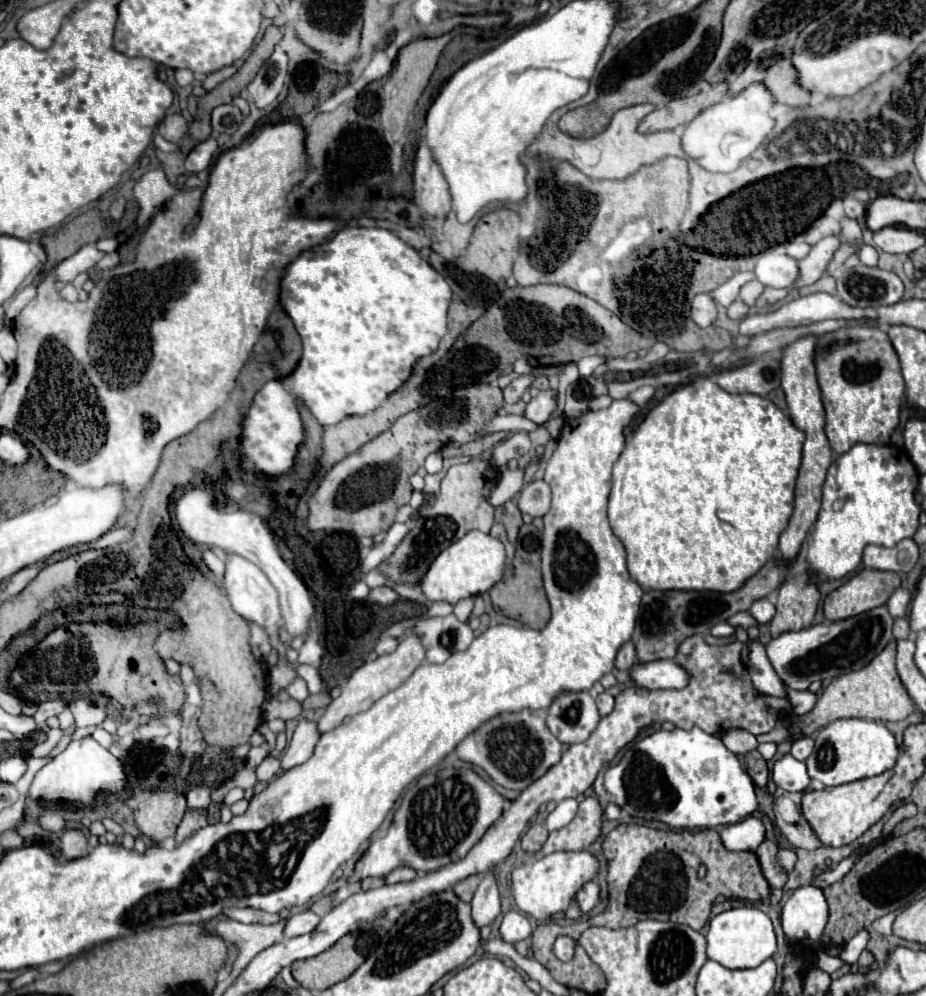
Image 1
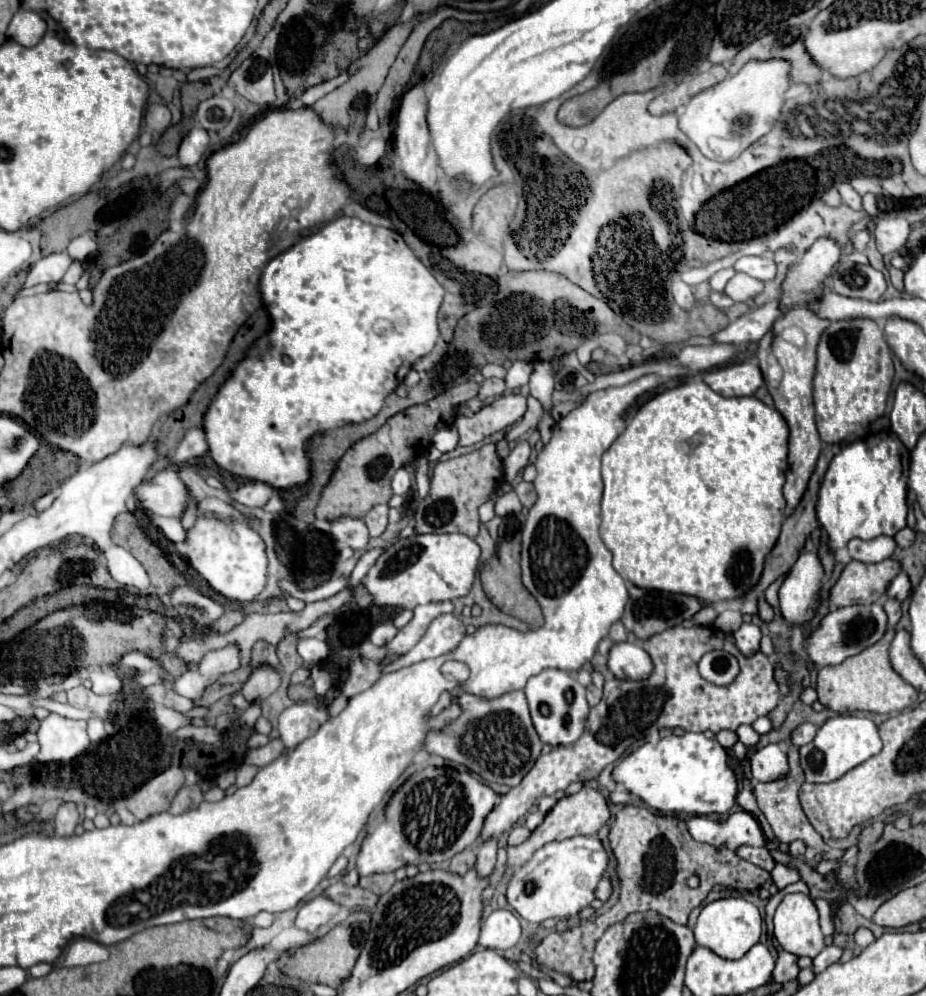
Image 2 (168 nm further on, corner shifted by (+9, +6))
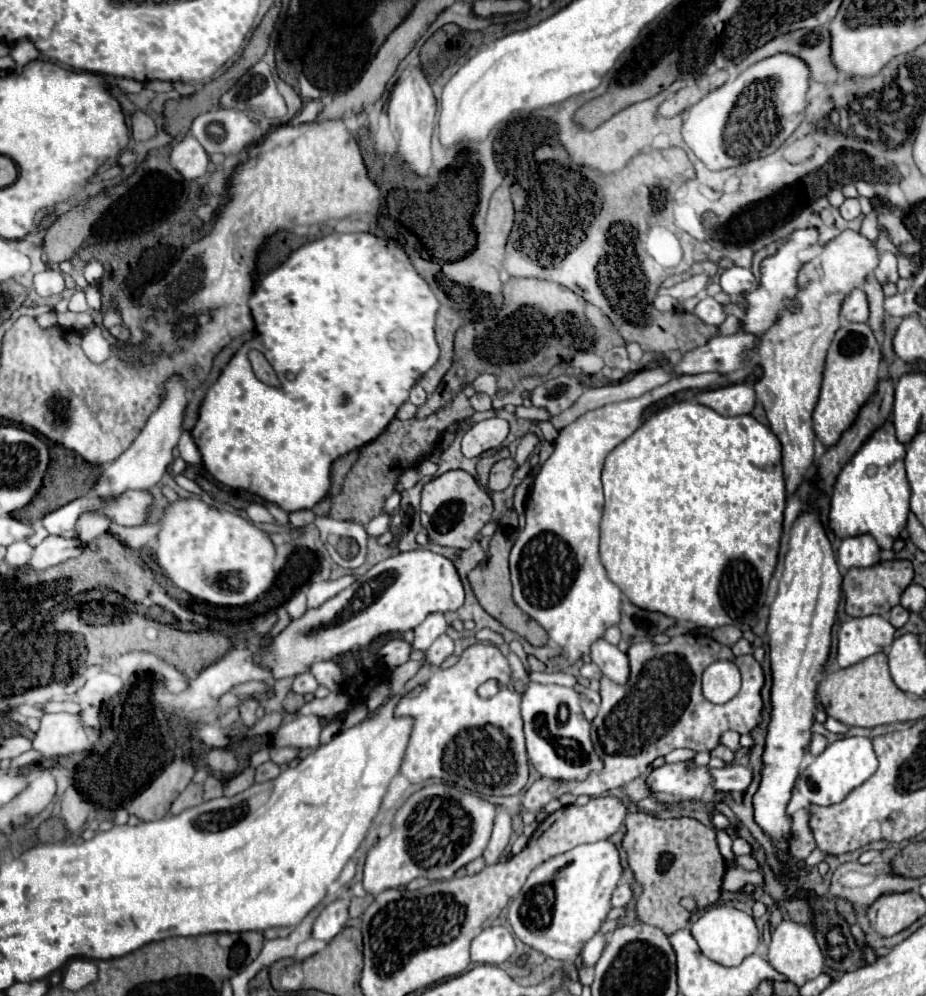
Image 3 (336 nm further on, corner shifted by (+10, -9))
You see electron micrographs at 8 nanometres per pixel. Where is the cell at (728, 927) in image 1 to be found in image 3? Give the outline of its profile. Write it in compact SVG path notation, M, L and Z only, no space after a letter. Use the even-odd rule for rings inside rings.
M713 906L707 908L707 912L703 912L691 926L689 926L693 938L697 940L701 952L723 966L737 966L743 962L743 958L747 958L749 954L753 954L757 950L759 944L759 932L757 926L753 922L753 918L737 908L731 906Z

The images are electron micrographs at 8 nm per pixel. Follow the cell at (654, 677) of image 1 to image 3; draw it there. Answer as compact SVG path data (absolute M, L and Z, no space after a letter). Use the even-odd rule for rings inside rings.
M601 640L591 644L591 662L599 666L599 670L617 684L625 684L629 678L629 658L617 646Z

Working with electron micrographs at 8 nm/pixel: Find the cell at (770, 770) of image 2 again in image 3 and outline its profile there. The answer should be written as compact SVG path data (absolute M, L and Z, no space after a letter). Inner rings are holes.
M725 764L723 768L709 768L715 792L743 792L751 782L751 770L739 764Z

